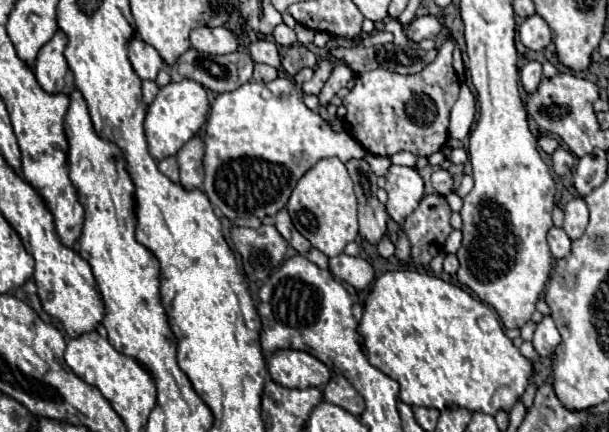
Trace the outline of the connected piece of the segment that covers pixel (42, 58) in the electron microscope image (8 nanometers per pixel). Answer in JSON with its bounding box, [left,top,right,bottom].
[34,31,68,93]

